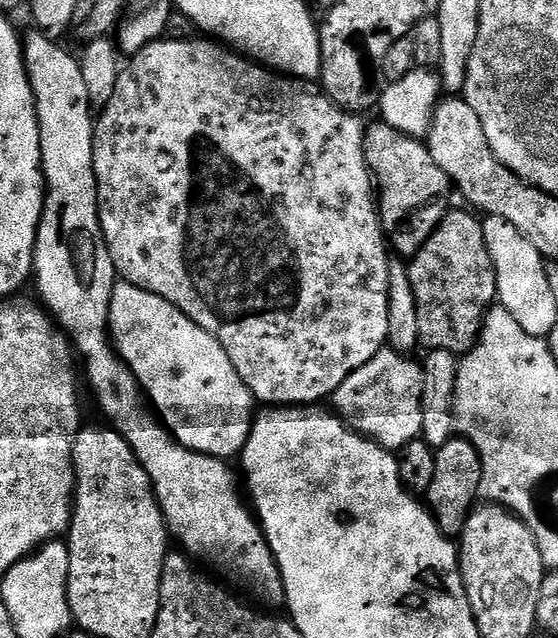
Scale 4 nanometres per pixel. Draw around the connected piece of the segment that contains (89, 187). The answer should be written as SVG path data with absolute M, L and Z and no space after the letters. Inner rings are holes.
M31 29L28 30L28 35L22 36L23 40L23 64L27 70L27 76L31 82L33 89L33 97L35 98L35 116L39 122L39 136L41 137L41 161L43 162L43 182L45 184L45 198L43 200L43 216L39 222L39 236L35 242L35 266L33 268L33 283L39 286L38 298L41 300L42 306L53 316L56 323L65 332L68 339L71 340L74 350L80 356L87 358L87 379L91 382L91 387L95 390L95 399L99 402L99 407L108 415L110 426L119 432L119 436L125 440L133 449L133 453L137 457L137 461L145 469L145 473L151 478L151 486L155 489L155 500L159 503L159 508L163 514L163 518L167 525L170 538L175 539L180 548L192 560L198 561L200 564L208 563L215 571L220 571L223 575L228 575L233 582L239 587L244 587L245 590L251 591L251 595L255 599L260 599L263 603L268 603L269 606L275 607L284 602L285 596L283 593L283 578L279 572L277 561L273 557L273 553L269 549L267 539L263 535L263 529L259 526L259 520L252 508L249 506L248 500L245 498L244 492L241 490L240 480L230 471L228 464L222 459L215 459L211 455L202 455L196 451L191 451L188 447L183 447L176 441L174 435L167 430L163 425L162 419L153 410L148 396L145 394L139 382L135 380L135 375L128 369L127 364L119 357L119 352L115 350L111 336L109 334L109 324L111 321L111 298L113 297L113 289L117 282L115 273L115 266L113 265L113 257L109 257L109 249L107 242L103 236L103 229L99 224L99 194L97 193L97 177L93 169L93 141L95 140L95 119L93 118L93 108L89 101L89 93L85 90L85 81L81 78L81 65L78 58L63 48L62 42L45 37L39 31Z

